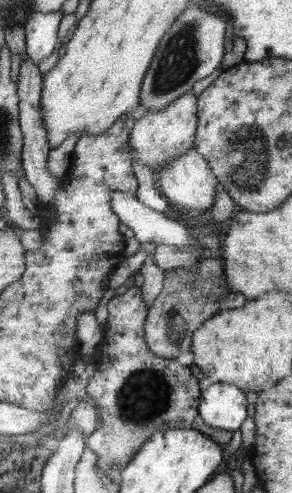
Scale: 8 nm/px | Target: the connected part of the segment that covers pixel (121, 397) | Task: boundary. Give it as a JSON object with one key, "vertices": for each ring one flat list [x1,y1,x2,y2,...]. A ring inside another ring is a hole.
{"vertices":[[131,286,121,295,114,295,107,302,107,320,101,341,91,356,95,371,85,387,87,399,94,405,97,418,92,433,85,437,85,445,96,454,98,472,107,475,112,466,123,468,138,453,146,438,155,431,169,429,182,429,192,427,192,420,196,418,196,405,198,397,198,381,192,377,186,364,178,363,175,359,164,359,154,355,148,348,144,339,144,326,146,321,146,304,140,297,140,289]]}

